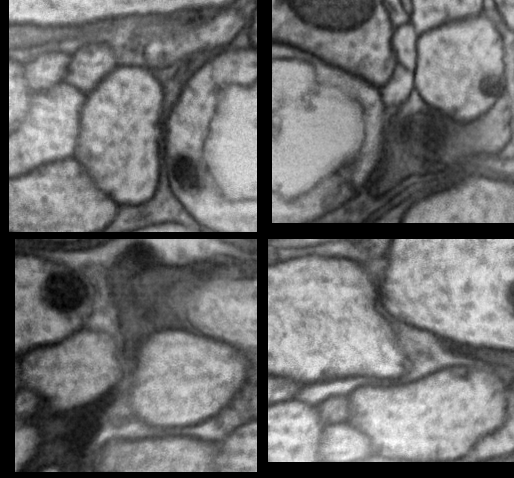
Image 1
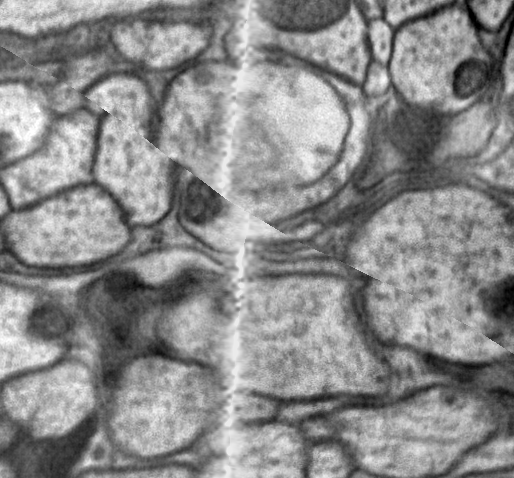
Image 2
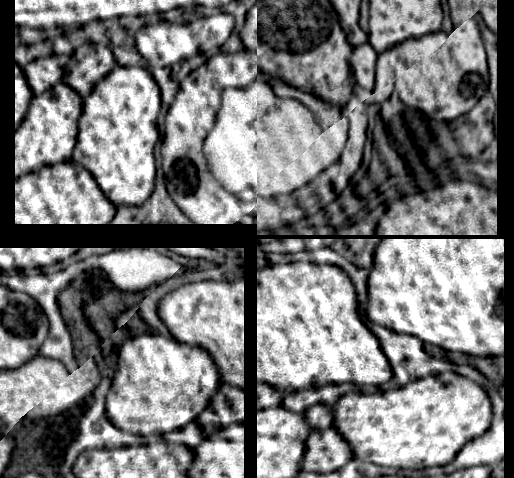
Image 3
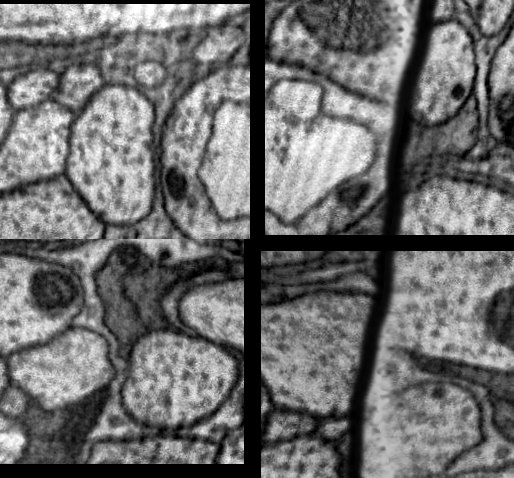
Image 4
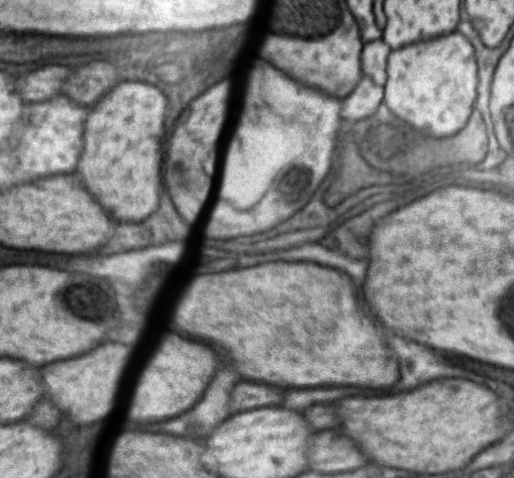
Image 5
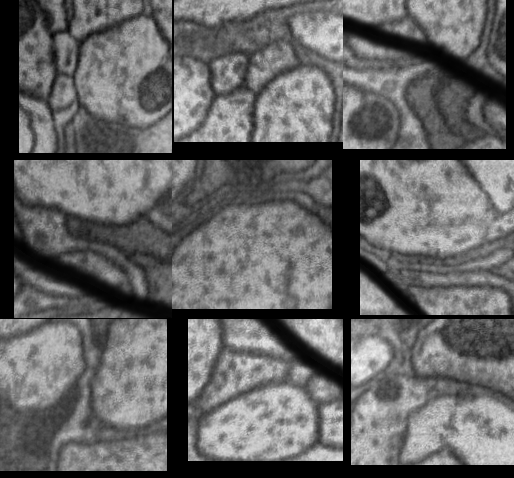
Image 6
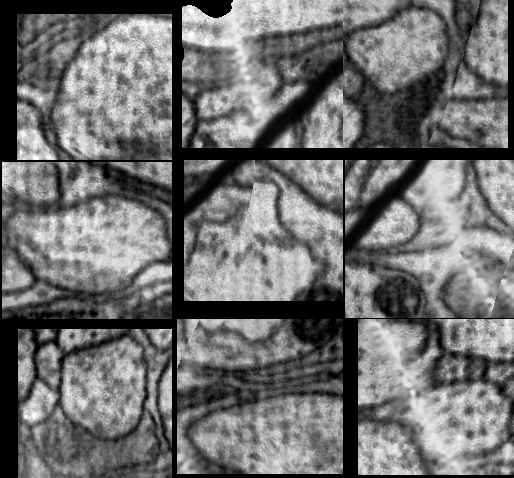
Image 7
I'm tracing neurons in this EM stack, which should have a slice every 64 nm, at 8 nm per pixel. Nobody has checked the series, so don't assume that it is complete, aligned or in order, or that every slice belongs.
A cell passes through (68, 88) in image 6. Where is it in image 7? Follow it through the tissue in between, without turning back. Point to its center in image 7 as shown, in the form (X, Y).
(41, 404)

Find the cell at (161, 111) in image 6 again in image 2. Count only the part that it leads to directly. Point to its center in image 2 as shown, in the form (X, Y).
(437, 64)

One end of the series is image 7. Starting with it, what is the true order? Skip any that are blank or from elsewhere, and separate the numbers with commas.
7, 5, 4, 1, 3, 2, 6

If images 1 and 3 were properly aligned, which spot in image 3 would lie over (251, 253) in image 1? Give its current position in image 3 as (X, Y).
(233, 259)

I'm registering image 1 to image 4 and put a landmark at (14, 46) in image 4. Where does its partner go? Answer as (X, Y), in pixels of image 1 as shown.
(24, 28)

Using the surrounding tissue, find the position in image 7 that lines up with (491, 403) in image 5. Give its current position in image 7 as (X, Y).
(149, 222)

